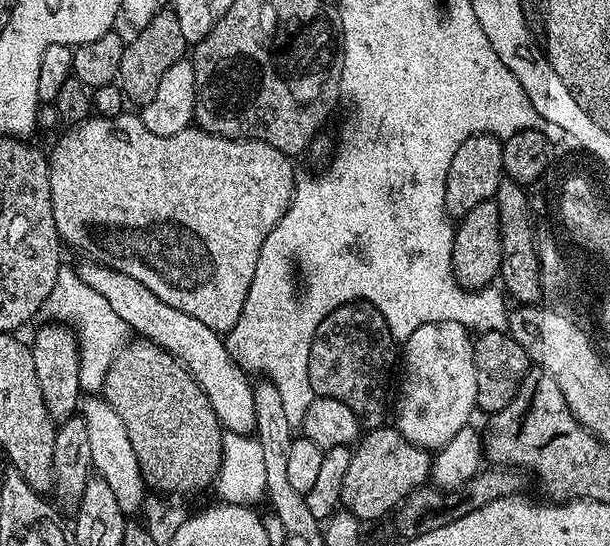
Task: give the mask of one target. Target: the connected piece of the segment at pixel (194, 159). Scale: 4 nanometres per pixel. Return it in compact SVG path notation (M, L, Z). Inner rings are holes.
M123 113L103 119L91 117L85 123L79 123L49 152L50 192L52 193L52 213L56 221L58 237L63 244L75 247L78 251L87 251L106 267L116 269L120 273L128 273L128 277L136 277L144 289L152 289L160 301L172 305L172 309L180 309L180 313L188 313L188 317L196 317L196 321L204 321L208 329L219 333L231 331L240 321L240 313L244 309L244 301L248 297L248 289L252 285L252 277L256 273L256 261L260 257L260 245L264 245L264 237L277 225L280 217L286 215L290 203L294 200L294 167L291 156L280 149L255 139L225 139L219 135L209 135L201 129L187 129L172 137L159 137L144 126L144 121L137 115Z

